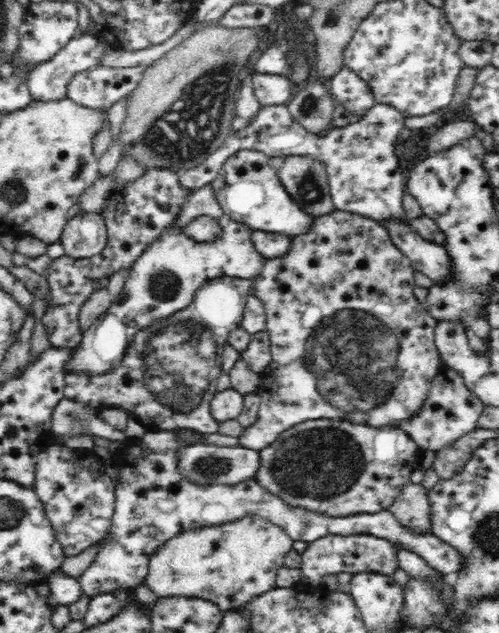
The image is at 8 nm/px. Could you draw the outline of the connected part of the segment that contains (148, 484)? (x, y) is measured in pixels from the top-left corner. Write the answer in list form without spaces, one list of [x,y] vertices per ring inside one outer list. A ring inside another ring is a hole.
[[[161,430],[158,432],[146,432],[142,435],[141,446],[138,451],[144,451],[143,454],[145,454],[147,460],[142,461],[135,454],[132,470],[127,469],[124,473],[122,480],[125,484],[122,485],[123,489],[119,489],[119,495],[115,495],[117,501],[114,503],[114,515],[108,537],[96,553],[93,562],[78,577],[82,594],[85,594],[85,596],[92,598],[104,593],[113,593],[114,590],[122,588],[131,591],[137,586],[144,584],[144,579],[148,574],[148,563],[151,555],[168,539],[174,538],[175,535],[183,531],[195,530],[195,527],[226,524],[227,522],[234,522],[235,519],[244,518],[247,515],[259,515],[261,518],[283,527],[283,530],[286,531],[286,534],[292,540],[306,541],[309,544],[328,535],[340,535],[343,537],[361,534],[372,535],[390,541],[397,546],[403,546],[403,548],[421,556],[421,558],[427,560],[427,565],[431,564],[433,568],[437,568],[437,570],[448,575],[451,579],[464,566],[463,554],[458,549],[448,545],[448,543],[445,543],[433,533],[414,533],[414,531],[396,521],[395,514],[391,513],[390,510],[347,517],[329,517],[325,514],[309,512],[303,508],[287,506],[279,496],[269,494],[255,478],[249,478],[234,486],[197,486],[189,483],[189,481],[183,480],[183,476],[177,472],[177,451],[181,447],[187,446],[187,440],[183,440],[183,438],[177,440],[176,431]]]

